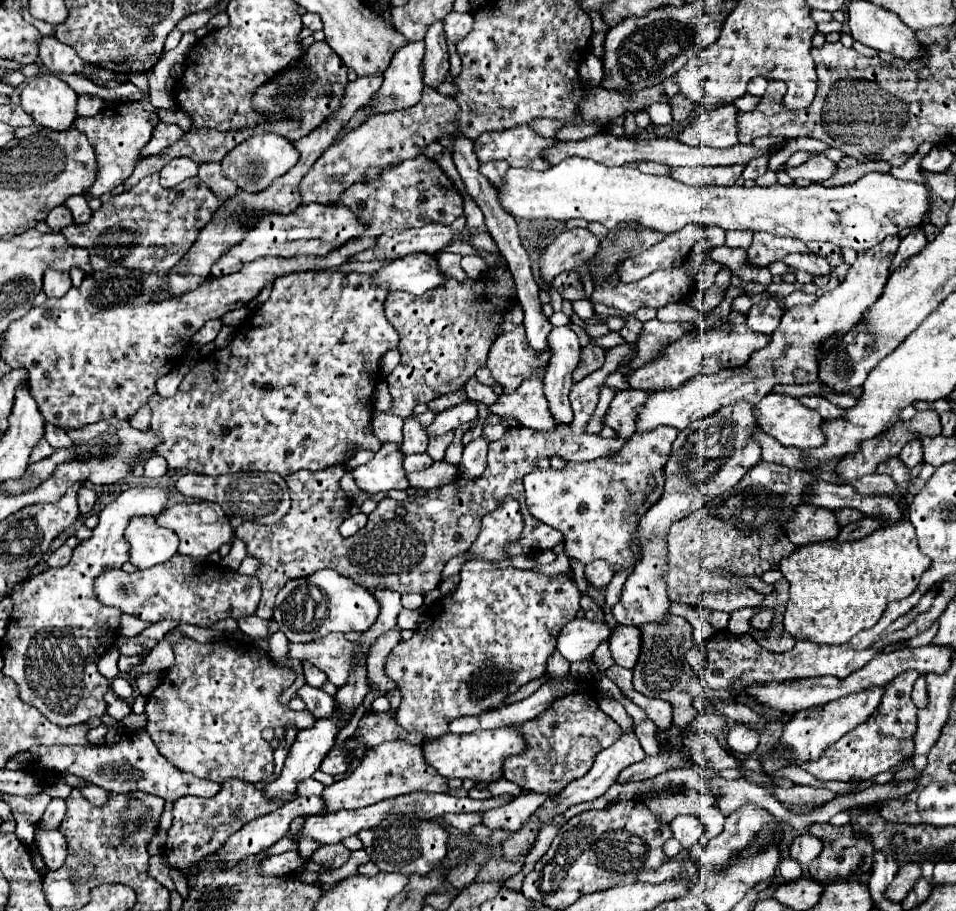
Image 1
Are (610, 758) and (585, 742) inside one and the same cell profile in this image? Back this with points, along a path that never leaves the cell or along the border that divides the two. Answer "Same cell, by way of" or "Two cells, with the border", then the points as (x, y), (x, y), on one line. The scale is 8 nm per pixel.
Two cells, with the border (574, 782), (590, 771), (595, 757), (602, 750), (614, 744), (619, 735), (623, 734), (623, 731)

